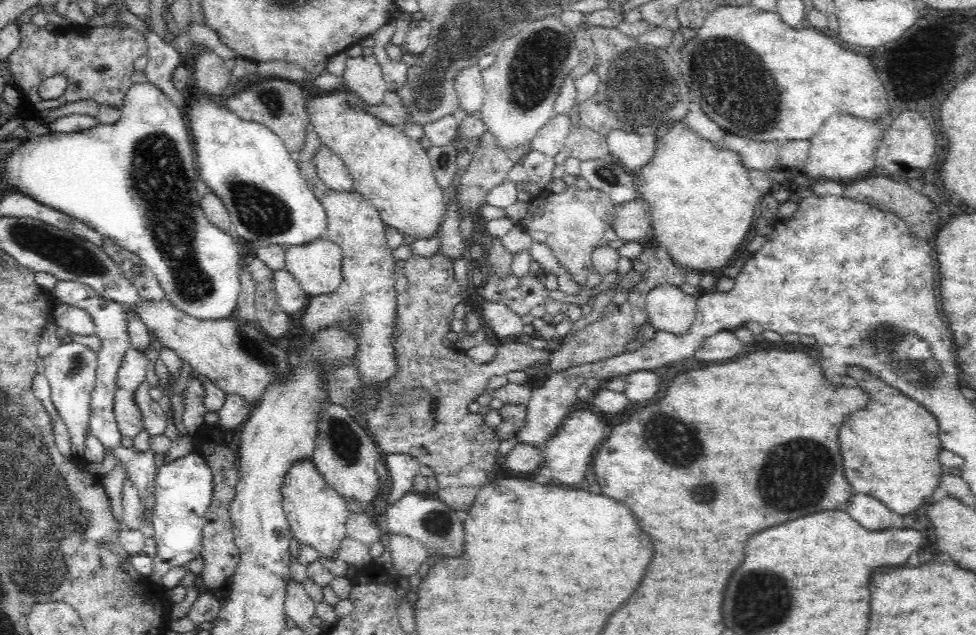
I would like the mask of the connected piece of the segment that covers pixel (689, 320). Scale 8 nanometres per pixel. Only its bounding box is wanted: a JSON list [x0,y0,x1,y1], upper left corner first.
[645,286,697,336]

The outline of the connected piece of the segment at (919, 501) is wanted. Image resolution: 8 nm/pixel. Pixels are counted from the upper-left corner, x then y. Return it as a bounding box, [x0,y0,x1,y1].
[840,366,944,517]

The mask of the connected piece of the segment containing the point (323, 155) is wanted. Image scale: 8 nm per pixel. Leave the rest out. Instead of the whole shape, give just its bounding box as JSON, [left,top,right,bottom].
[316,146,357,194]

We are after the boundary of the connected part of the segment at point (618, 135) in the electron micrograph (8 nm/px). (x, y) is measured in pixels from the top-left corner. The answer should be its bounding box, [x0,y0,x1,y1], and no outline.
[607,131,658,172]

